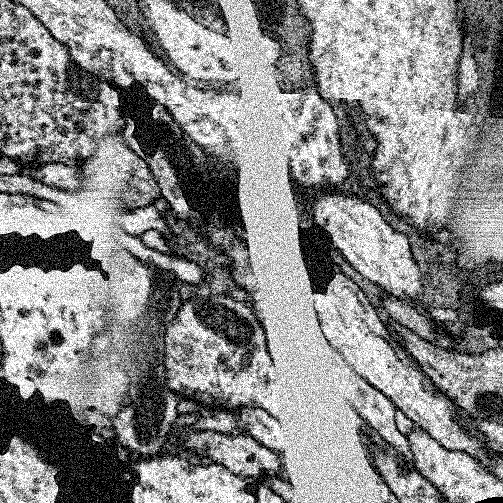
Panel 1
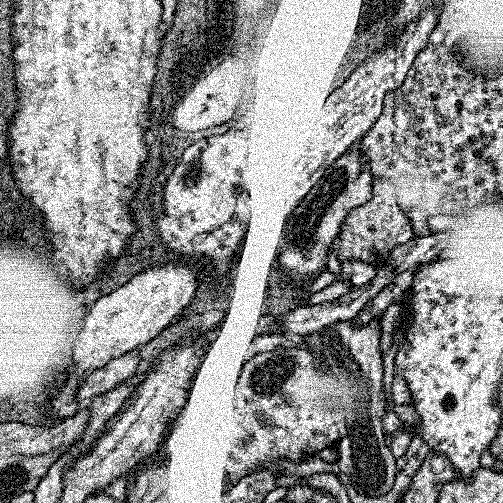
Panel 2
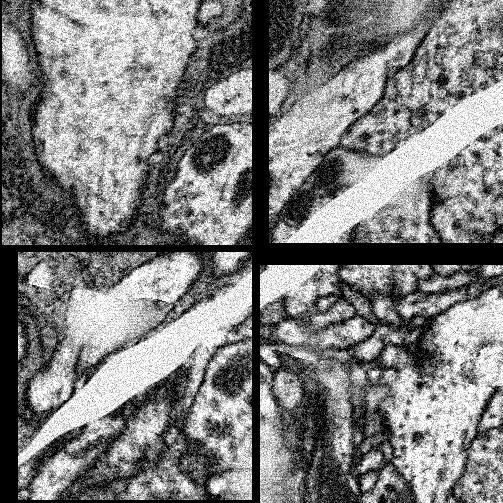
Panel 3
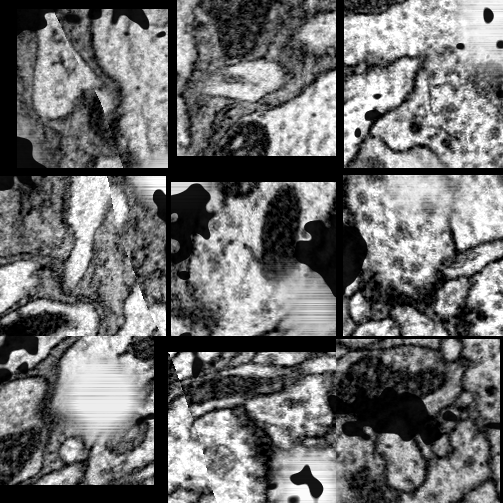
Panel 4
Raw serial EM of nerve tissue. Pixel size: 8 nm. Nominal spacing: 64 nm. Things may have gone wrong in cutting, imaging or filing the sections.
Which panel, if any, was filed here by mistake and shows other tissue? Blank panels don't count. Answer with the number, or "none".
none

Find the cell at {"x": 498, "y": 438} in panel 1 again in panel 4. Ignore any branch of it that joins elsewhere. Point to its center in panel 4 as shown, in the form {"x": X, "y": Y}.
{"x": 71, "y": 450}

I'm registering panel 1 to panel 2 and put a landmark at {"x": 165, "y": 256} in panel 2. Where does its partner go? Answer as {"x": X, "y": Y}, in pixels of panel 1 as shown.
{"x": 354, "y": 194}

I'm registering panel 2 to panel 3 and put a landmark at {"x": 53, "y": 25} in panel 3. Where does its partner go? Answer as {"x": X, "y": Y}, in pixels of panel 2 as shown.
{"x": 33, "y": 39}

